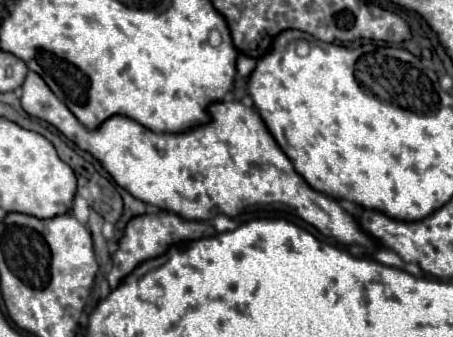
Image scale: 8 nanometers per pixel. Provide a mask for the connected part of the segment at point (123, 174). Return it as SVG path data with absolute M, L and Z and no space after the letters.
M29 72L23 82L21 106L27 114L53 124L79 148L91 152L113 180L137 200L161 210L173 210L173 214L181 214L185 220L211 220L215 218L215 208L217 216L235 218L247 206L281 202L339 246L357 244L365 248L367 254L379 248L375 238L369 236L337 200L313 190L301 174L293 170L293 162L269 134L261 114L241 102L211 104L211 120L183 134L153 134L127 116L113 116L101 124L99 130L87 130L49 86L45 86L45 80Z

